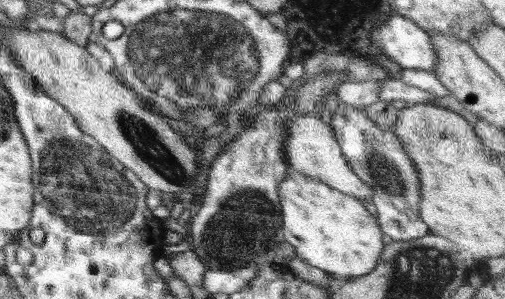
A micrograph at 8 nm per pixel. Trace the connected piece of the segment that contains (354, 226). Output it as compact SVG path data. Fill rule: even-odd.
M289 172L278 187L282 205L284 240L295 247L296 256L339 277L359 277L377 267L383 251L378 219L356 197L333 189L308 175Z

